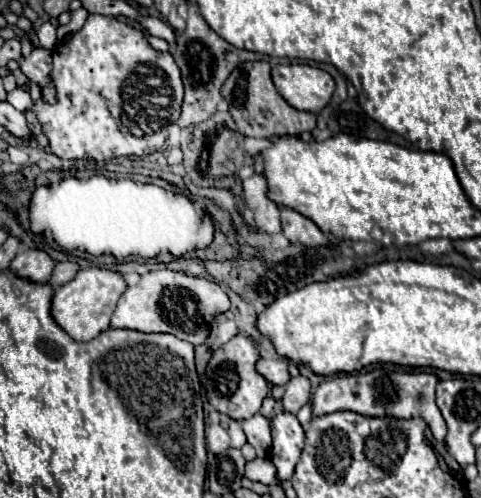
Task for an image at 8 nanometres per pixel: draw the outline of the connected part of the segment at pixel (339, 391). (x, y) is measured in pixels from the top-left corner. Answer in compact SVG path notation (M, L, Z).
M393 364L375 366L375 370L371 372L359 372L351 376L349 374L333 376L331 380L321 382L317 390L313 392L313 416L323 416L323 414L339 412L339 410L351 410L369 418L389 416L389 418L409 420L409 418L419 416L429 424L435 440L445 444L447 424L435 404L437 382L439 378L431 372L409 372L409 370L395 368Z

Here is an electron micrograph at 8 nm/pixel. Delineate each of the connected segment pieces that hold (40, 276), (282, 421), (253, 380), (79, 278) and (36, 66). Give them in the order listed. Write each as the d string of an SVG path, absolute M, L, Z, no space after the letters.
M23 250L19 252L13 262L9 264L9 270L19 276L19 278L25 278L29 282L35 282L35 284L45 284L53 272L53 266L55 262L49 258L47 252L43 250Z
M279 412L271 418L271 436L273 436L273 446L269 458L277 468L277 480L287 482L291 480L293 470L301 458L305 432L295 414Z
M237 334L235 338L231 338L227 344L223 344L221 348L217 348L213 352L213 358L209 360L209 366L207 366L205 390L207 390L209 402L221 414L227 414L229 418L235 418L235 420L245 420L259 412L263 398L267 396L267 392L271 388L269 382L265 380L265 376L261 376L255 370L255 362L259 358L261 356L259 356L259 348L257 348L255 340L245 334Z
M87 268L79 270L73 280L53 290L51 298L51 316L59 328L63 328L73 340L89 342L99 332L109 328L109 318L113 314L113 306L117 306L117 298L125 292L127 284L121 274L103 268Z
M33 48L33 52L25 58L21 56L19 60L19 68L21 72L37 82L41 86L41 92L43 92L43 98L53 102L53 86L49 86L49 70L51 70L51 52L49 50L43 50L43 48Z

